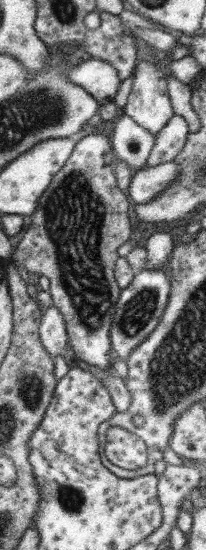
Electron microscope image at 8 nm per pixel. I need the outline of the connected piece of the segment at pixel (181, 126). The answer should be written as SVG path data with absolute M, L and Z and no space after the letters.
M173 114L170 120L155 134L145 166L158 166L170 162L180 152L188 136L188 127L182 116Z

